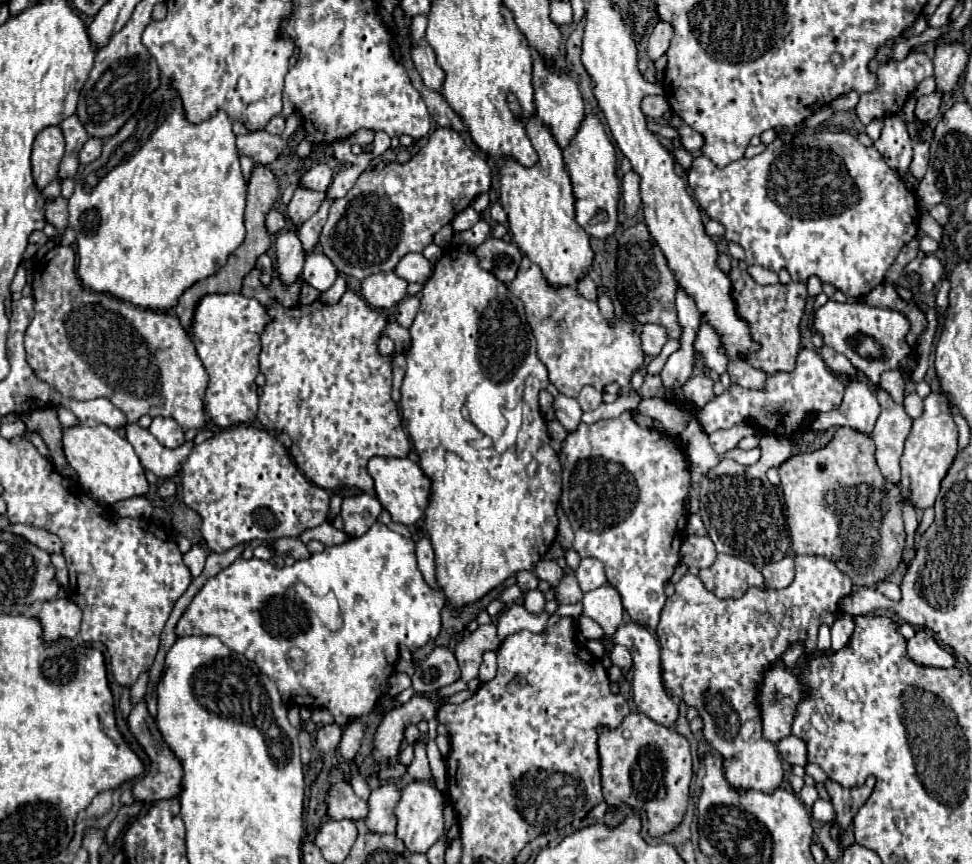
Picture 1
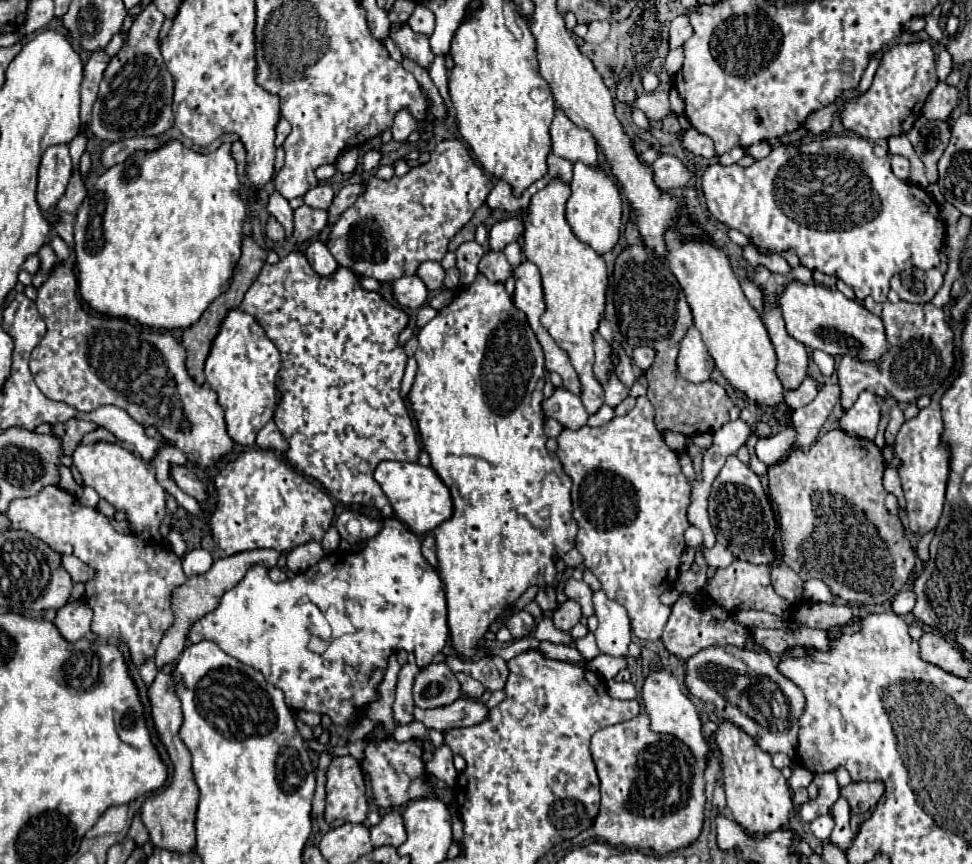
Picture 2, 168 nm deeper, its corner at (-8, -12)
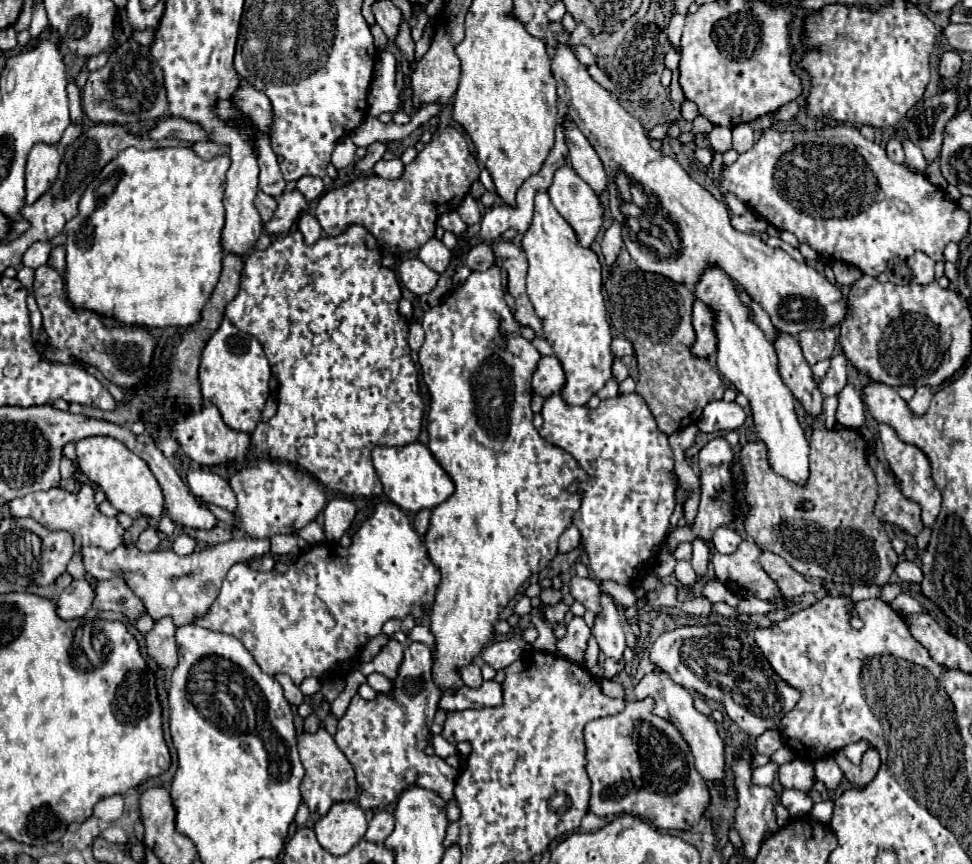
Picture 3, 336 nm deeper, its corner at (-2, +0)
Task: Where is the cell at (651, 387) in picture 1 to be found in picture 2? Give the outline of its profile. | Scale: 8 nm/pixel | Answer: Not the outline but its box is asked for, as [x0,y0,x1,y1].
[614,243,734,437]

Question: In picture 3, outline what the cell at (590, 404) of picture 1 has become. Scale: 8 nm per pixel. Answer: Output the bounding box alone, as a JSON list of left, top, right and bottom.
[522,191,612,405]

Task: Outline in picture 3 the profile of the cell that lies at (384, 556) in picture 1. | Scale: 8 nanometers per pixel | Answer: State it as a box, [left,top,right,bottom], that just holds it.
[194,503,442,685]

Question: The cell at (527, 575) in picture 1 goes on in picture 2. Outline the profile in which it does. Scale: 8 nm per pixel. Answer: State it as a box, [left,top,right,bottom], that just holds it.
[536,589,558,611]

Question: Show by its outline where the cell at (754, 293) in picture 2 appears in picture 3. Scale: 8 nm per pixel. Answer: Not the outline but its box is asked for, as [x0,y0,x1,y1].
[752,301,776,341]

